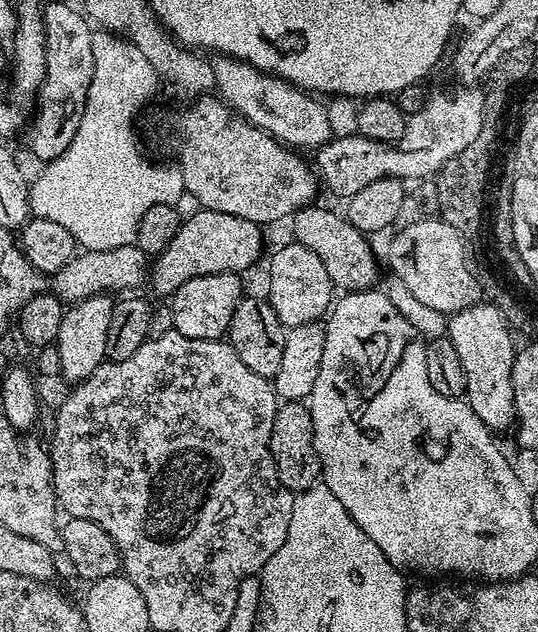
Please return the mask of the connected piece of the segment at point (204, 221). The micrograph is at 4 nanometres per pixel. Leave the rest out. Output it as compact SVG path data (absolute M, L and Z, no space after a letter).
M202 208L196 209L196 214L191 214L182 219L177 228L177 236L169 240L169 244L154 259L149 270L149 287L155 294L160 294L160 299L170 299L171 295L185 284L185 280L193 280L197 276L213 276L214 274L242 275L263 254L264 227L253 220L245 220L241 216L229 216L229 212L213 212Z

